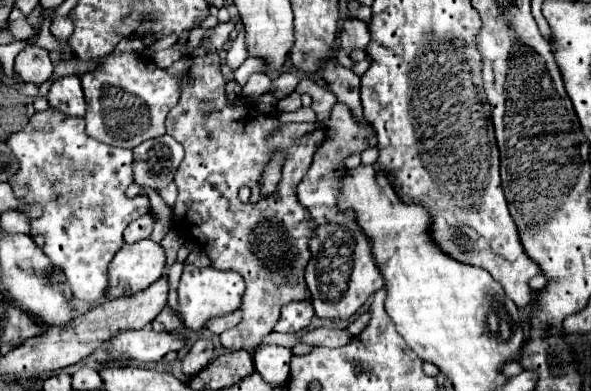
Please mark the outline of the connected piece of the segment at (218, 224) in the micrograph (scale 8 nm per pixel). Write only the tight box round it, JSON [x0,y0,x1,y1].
[167,21,325,353]

